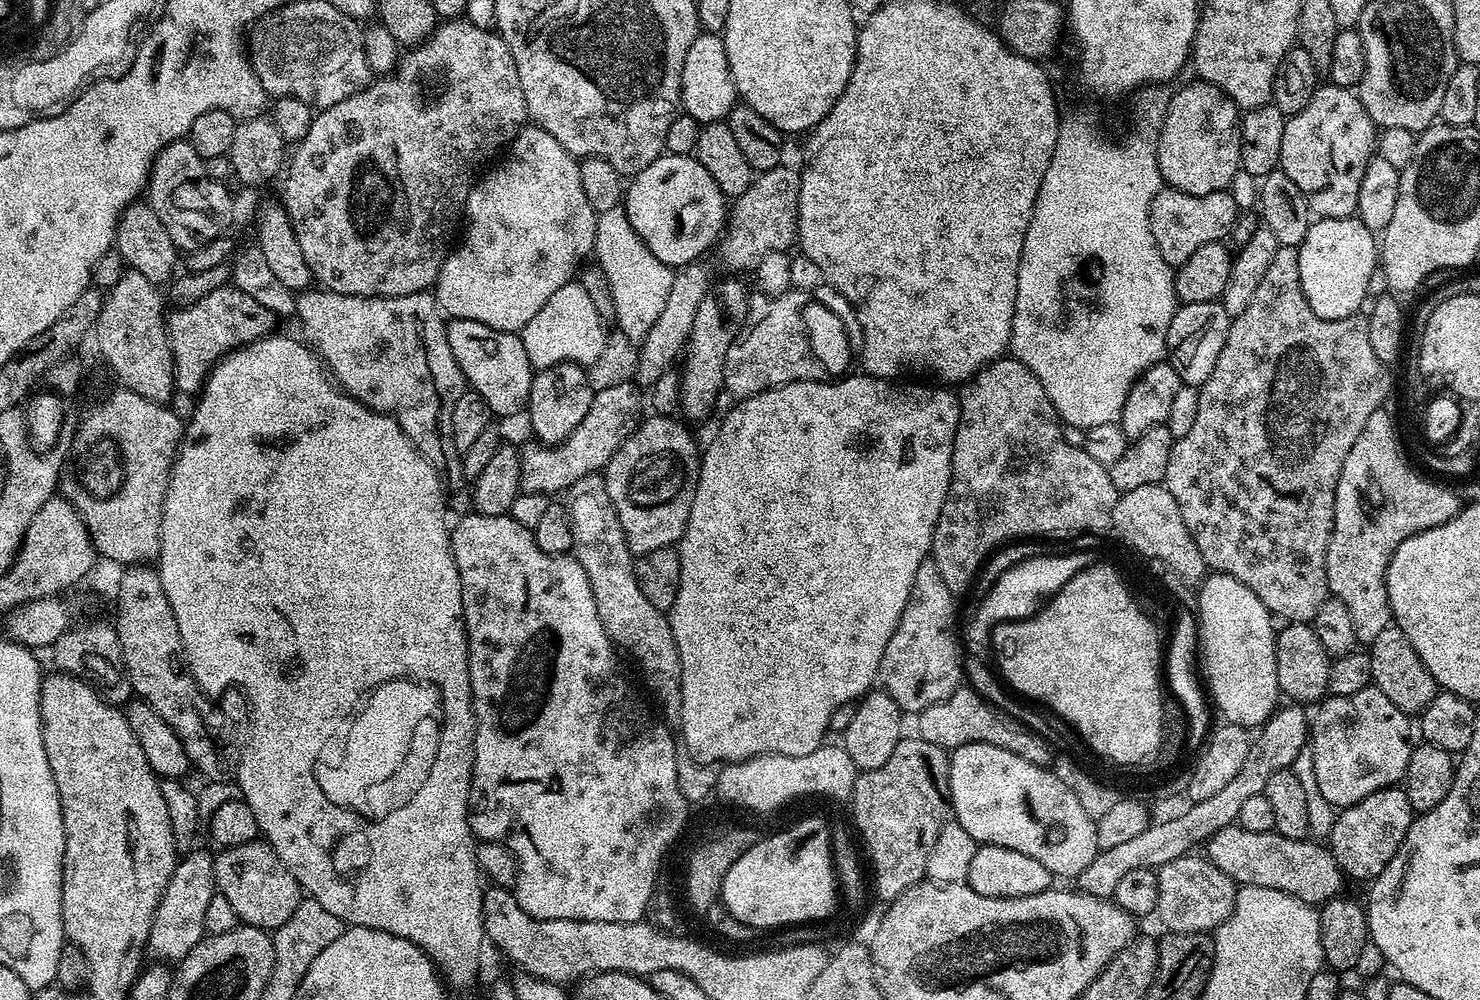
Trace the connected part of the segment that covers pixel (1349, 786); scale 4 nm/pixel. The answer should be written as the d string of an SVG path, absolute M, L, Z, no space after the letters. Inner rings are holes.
M1370 686L1366 690L1358 690L1358 694L1349 696L1329 695L1319 701L1310 720L1310 752L1312 748L1312 776L1316 779L1316 788L1320 796L1336 810L1343 810L1362 802L1370 794L1383 788L1399 785L1404 779L1404 771L1410 762L1410 754L1414 747L1414 732L1408 729L1409 717L1382 690Z

